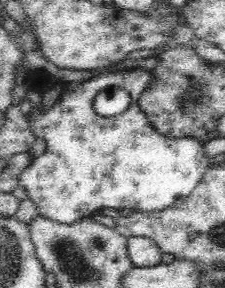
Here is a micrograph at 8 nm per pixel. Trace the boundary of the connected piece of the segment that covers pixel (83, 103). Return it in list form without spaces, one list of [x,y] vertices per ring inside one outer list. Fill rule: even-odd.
[[[134,69],[131,71],[110,71],[110,73],[104,73],[104,75],[100,75],[98,77],[94,77],[88,81],[84,81],[80,83],[80,87],[71,93],[71,91],[63,91],[61,90],[61,96],[56,101],[50,109],[46,112],[42,112],[40,110],[40,103],[39,103],[39,95],[32,96],[32,105],[33,105],[33,113],[30,113],[29,119],[31,121],[31,125],[35,135],[37,137],[42,137],[47,144],[47,149],[43,155],[40,157],[36,157],[36,159],[32,160],[28,167],[24,167],[22,171],[19,171],[16,174],[16,186],[20,187],[20,189],[24,189],[24,193],[28,196],[28,200],[36,206],[38,209],[39,215],[45,217],[46,219],[52,219],[54,221],[60,223],[72,223],[73,221],[90,217],[92,213],[97,213],[99,210],[104,209],[115,209],[115,210],[122,210],[122,209],[129,209],[129,210],[138,210],[138,211],[157,211],[162,210],[163,208],[168,208],[185,199],[195,188],[200,180],[204,176],[204,173],[208,171],[208,159],[203,152],[203,148],[200,147],[200,144],[194,142],[194,140],[190,139],[171,139],[158,133],[154,132],[154,129],[148,126],[148,121],[145,118],[145,115],[142,111],[139,110],[137,106],[137,97],[141,92],[141,89],[148,83],[149,77],[146,71],[142,69]],[[117,87],[118,89],[123,89],[128,93],[130,96],[130,105],[128,109],[125,109],[122,113],[117,113],[116,115],[110,117],[102,117],[98,115],[93,109],[93,99],[96,97],[96,94],[99,91]]]

